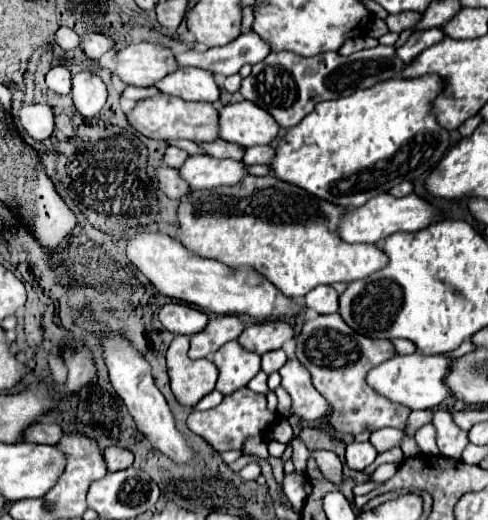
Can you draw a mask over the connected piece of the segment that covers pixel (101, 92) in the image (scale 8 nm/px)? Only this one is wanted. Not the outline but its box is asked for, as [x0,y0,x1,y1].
[71,72,107,118]

